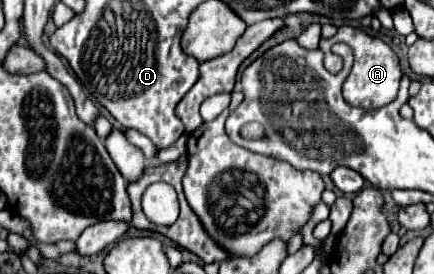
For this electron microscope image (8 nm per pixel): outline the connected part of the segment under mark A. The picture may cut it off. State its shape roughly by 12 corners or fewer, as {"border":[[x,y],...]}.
{"border":[[341,26],[333,46],[355,54],[347,104],[375,110],[395,100],[399,58],[383,40]]}

